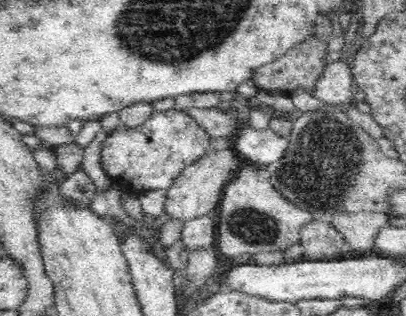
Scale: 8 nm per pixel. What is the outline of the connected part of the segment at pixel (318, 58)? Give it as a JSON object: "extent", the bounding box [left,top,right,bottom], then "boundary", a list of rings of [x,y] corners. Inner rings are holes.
{"extent":[253,34,330,97],"boundary":[[[309,34],[307,39],[301,43],[291,47],[285,55],[281,55],[279,59],[275,59],[272,63],[267,63],[263,67],[257,67],[253,71],[253,83],[257,89],[263,89],[263,92],[279,93],[279,95],[287,95],[290,97],[298,90],[303,90],[309,94],[316,93],[316,84],[321,80],[324,72],[328,67],[328,52],[330,42],[320,39],[317,34]]]}

